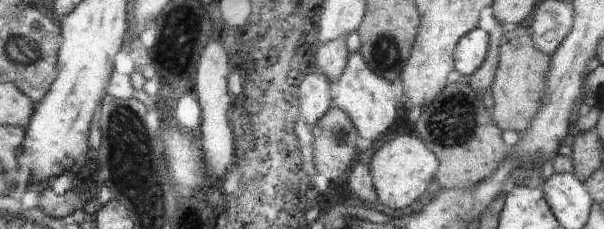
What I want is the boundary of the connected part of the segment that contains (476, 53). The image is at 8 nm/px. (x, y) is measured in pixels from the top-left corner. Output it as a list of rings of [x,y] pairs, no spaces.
[[[480,27],[472,29],[457,43],[453,52],[454,66],[464,76],[471,75],[487,55],[489,34]]]

